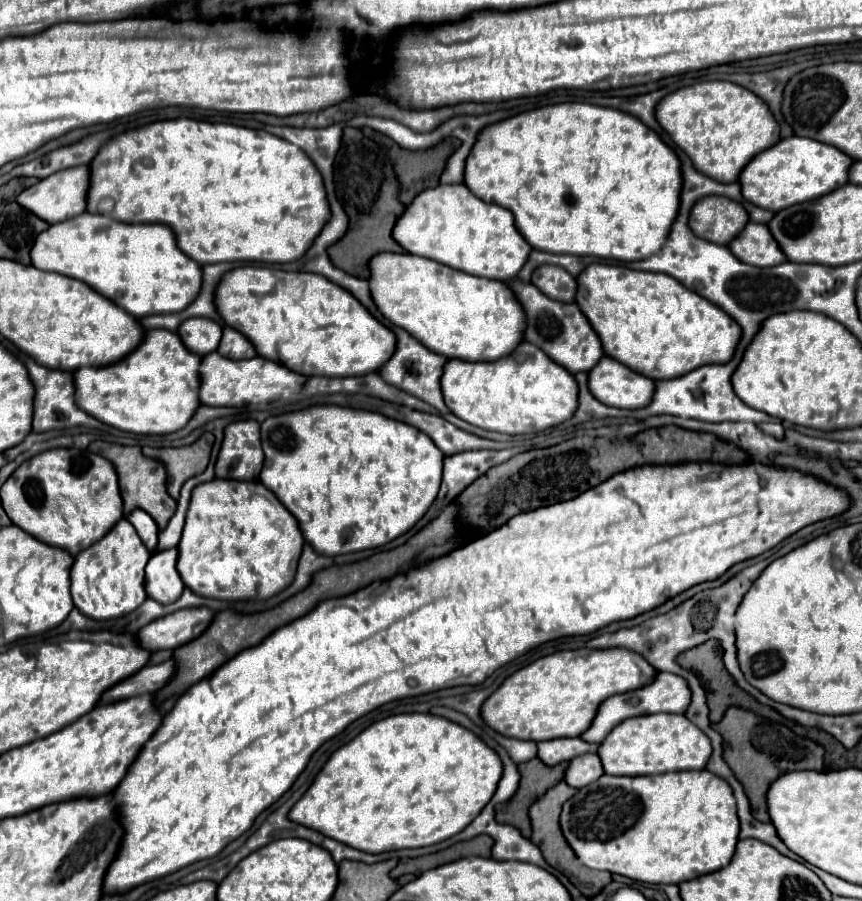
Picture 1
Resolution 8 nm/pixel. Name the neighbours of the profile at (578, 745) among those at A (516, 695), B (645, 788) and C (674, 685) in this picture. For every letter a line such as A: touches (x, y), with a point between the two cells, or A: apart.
A: touches (558, 737)
B: apart
C: touches (589, 741)

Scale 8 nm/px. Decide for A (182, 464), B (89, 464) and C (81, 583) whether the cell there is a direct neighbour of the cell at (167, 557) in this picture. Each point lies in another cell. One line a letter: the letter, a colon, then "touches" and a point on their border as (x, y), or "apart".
A: apart
B: apart
C: touches (143, 577)

